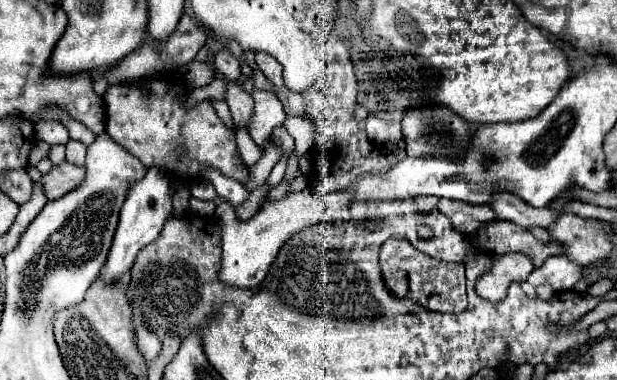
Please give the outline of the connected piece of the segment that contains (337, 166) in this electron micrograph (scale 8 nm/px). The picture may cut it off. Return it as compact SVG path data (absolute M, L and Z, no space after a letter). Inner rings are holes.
M331 33L321 45L323 45L321 57L323 61L327 61L325 75L317 79L303 93L295 93L285 87L283 67L273 55L257 51L255 61L259 69L267 75L267 79L277 87L277 97L281 99L287 115L309 115L311 119L315 119L317 143L313 149L313 173L317 175L315 185L317 187L321 185L321 195L323 195L327 191L337 191L339 187L347 187L347 183L355 181L355 175L363 175L365 171L387 171L389 163L385 161L380 148L369 140L366 131L358 128L354 119L353 111L357 109L357 79L353 73L349 49L335 33ZM325 157L330 157L331 163Z

